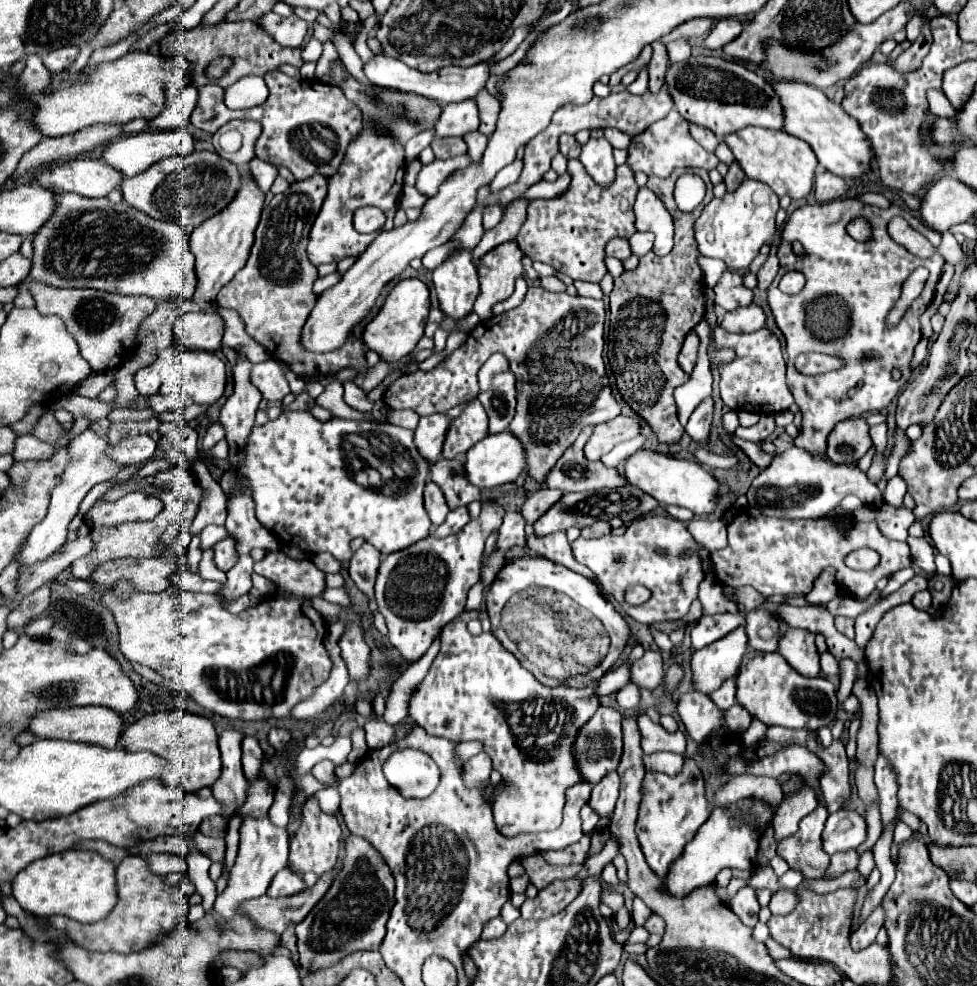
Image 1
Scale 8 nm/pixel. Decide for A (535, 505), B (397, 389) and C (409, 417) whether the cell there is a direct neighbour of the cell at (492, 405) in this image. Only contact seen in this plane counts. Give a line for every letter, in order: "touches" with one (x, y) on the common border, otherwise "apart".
A: apart
B: touches (513, 374)
C: apart

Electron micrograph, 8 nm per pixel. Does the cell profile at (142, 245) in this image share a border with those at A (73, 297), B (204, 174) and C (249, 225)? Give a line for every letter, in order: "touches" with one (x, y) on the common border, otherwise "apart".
A: touches (93, 288)
B: touches (151, 216)
C: touches (194, 267)

